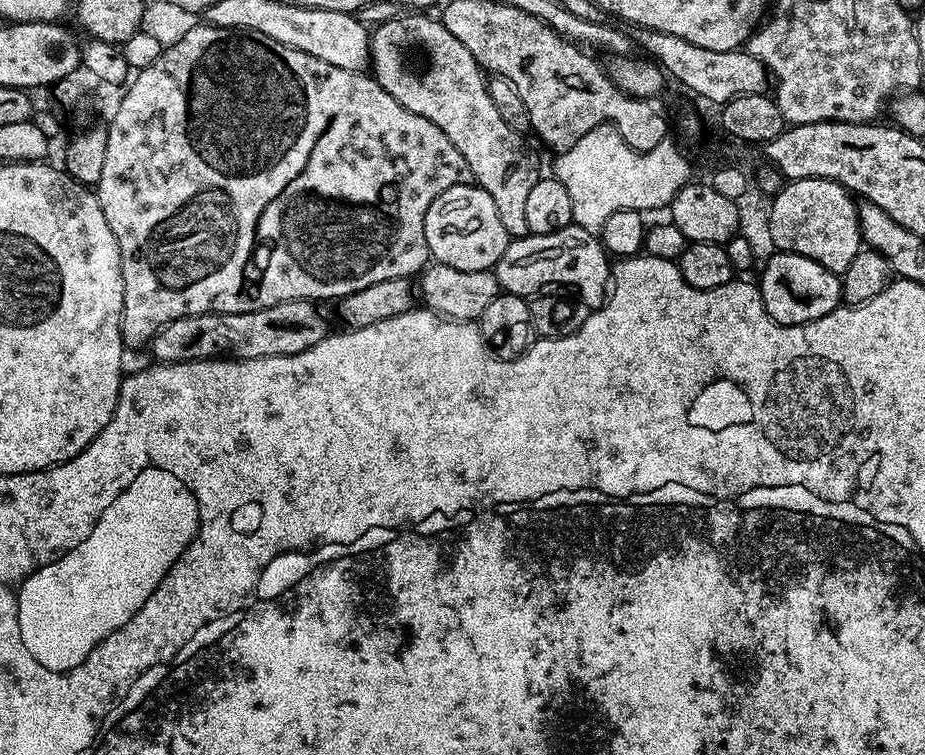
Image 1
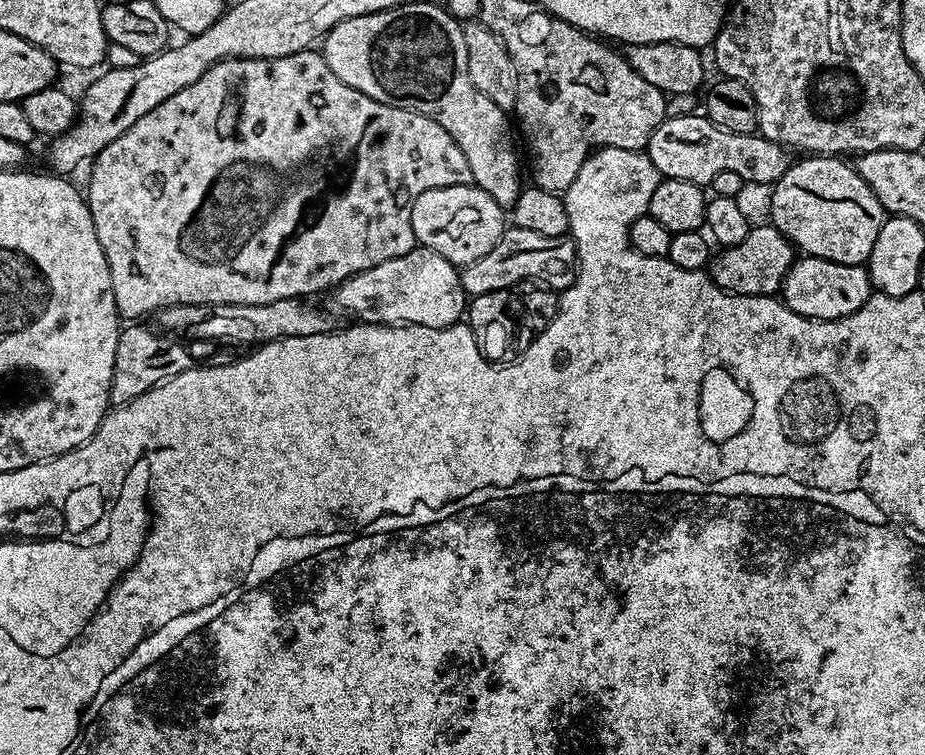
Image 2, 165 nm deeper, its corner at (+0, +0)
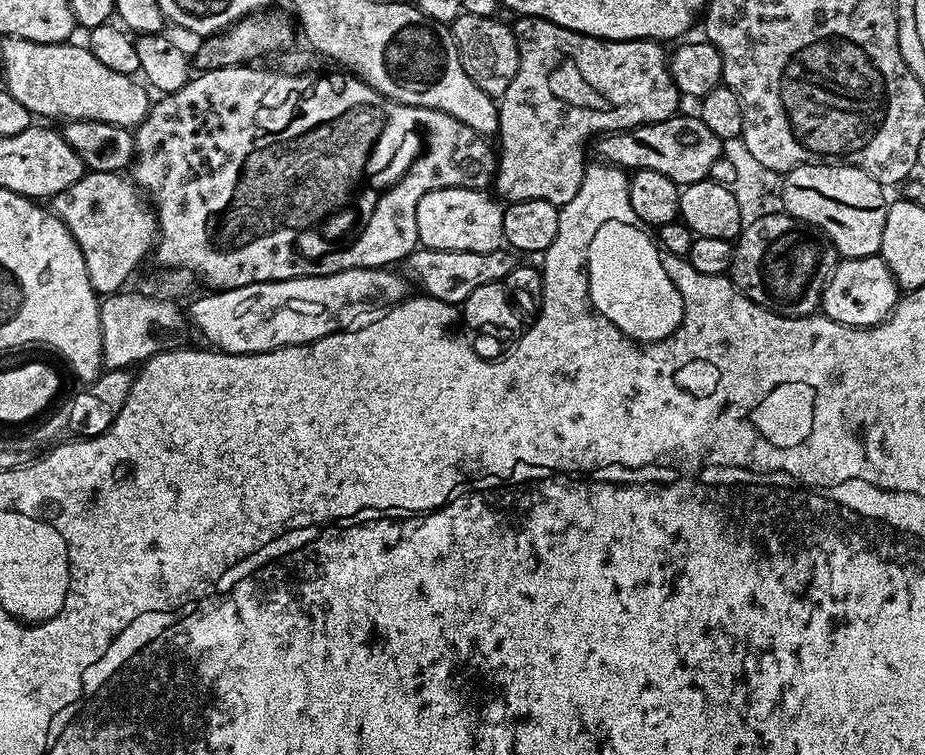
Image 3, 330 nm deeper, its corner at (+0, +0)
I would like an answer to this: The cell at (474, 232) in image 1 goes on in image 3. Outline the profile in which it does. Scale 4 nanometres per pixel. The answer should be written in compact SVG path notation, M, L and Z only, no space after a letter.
M439 188L426 194L416 207L416 225L420 235L420 244L425 248L438 250L462 250L463 252L493 252L504 244L502 218L504 208L499 199L488 197L489 193L475 188Z

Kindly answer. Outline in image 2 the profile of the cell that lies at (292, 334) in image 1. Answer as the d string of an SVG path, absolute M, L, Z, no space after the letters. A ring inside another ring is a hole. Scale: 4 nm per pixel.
M140 324L125 325L119 334L118 345L114 356L114 372L111 375L109 403L113 407L120 407L129 404L134 398L146 390L153 388L155 384L160 384L168 376L177 376L193 367L192 356L179 344L179 339L168 334L161 334L155 327L142 328ZM152 356L168 356L168 370Z

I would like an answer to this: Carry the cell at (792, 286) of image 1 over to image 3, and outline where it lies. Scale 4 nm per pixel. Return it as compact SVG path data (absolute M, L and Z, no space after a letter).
M878 254L862 258L844 258L837 263L826 282L819 311L829 320L851 328L872 328L891 316L898 303L896 279Z

